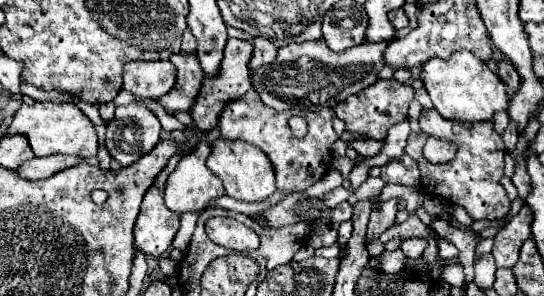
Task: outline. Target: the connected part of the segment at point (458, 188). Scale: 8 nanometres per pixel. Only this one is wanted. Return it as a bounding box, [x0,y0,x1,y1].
[404,110,510,220]

